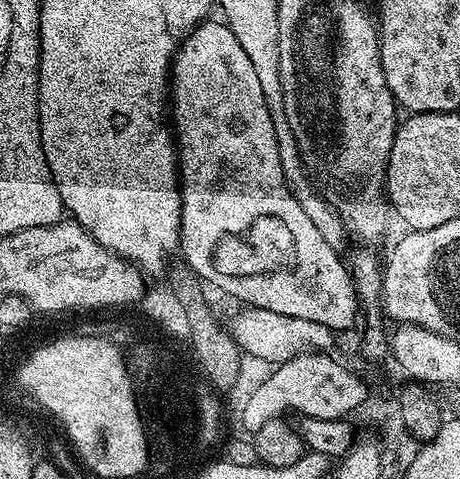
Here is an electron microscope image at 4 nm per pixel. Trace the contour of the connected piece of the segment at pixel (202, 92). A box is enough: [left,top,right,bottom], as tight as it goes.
[168,21,359,333]

